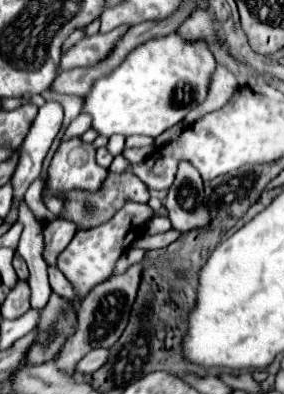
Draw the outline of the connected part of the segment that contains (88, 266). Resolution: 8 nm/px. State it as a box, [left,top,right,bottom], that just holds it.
[57,201,155,301]

